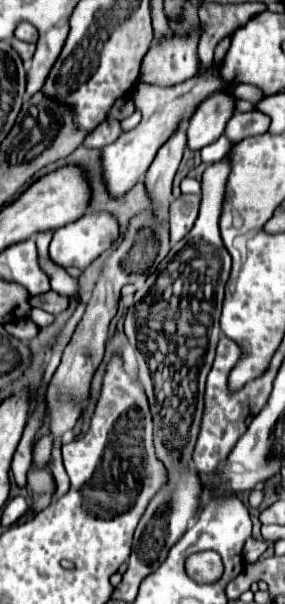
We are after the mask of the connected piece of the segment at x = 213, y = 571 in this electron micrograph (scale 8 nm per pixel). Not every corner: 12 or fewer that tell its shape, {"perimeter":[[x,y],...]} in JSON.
{"perimeter":[[196,553],[186,561],[194,581],[210,583],[222,576],[218,553]]}

